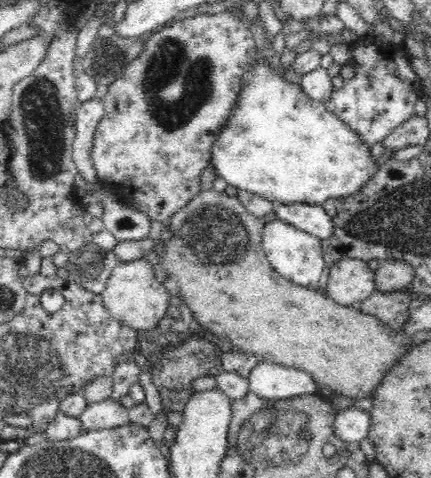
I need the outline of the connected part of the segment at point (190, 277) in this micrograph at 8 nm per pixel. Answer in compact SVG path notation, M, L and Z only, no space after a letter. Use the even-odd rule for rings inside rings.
M214 190L200 191L186 206L182 207L180 211L176 211L170 218L172 218L172 221L170 221L170 225L168 225L168 228L165 230L166 245L164 245L164 251L161 255L161 262L164 264L164 269L166 269L166 273L168 274L168 282L178 287L179 297L182 297L183 306L188 306L190 311L192 311L190 316L194 320L194 328L198 329L199 332L210 334L213 338L235 349L252 352L260 361L274 363L275 365L282 365L284 367L293 367L294 369L304 371L313 379L313 382L318 385L320 389L332 391L331 397L336 395L348 397L348 403L356 403L356 406L369 406L372 402L374 391L380 387L380 383L384 381L384 377L386 377L394 367L398 367L400 361L414 349L414 337L413 335L410 336L410 334L406 334L404 329L393 331L388 325L381 323L376 316L364 313L355 305L340 305L319 289L311 290L296 285L282 277L273 269L266 255L262 253L261 241L265 224L264 220L250 213L237 197L230 197L226 195L225 192L217 193Z

